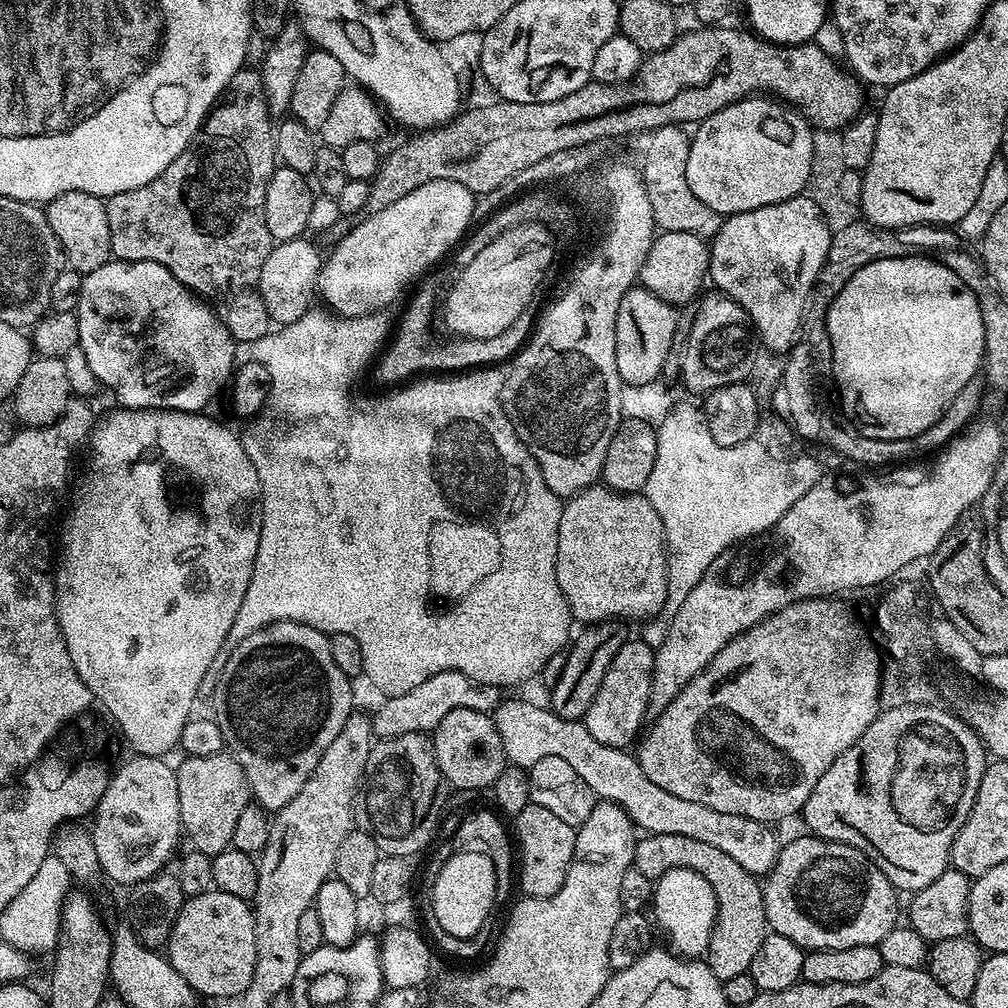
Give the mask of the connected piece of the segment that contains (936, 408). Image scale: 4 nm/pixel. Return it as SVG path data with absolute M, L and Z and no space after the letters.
M901 254L896 257L887 257L885 260L870 262L869 265L858 269L840 291L837 291L831 298L833 298L832 304L827 305L828 337L832 347L838 404L847 423L856 431L866 434L866 438L905 440L922 434L922 430L938 422L938 418L947 410L950 402L954 402L958 390L962 390L962 386L977 379L984 363L984 328L978 298L971 292L970 286L966 286L965 282L958 278L954 270L948 269L938 259L927 260L924 256Z

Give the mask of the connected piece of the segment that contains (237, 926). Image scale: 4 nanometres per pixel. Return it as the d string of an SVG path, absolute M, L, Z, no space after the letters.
M215 890L185 899L166 945L166 959L172 963L174 970L178 970L178 974L182 974L182 978L186 978L193 992L201 997L217 996L220 1000L227 996L238 998L246 990L246 986L250 986L250 978L254 978L257 958L258 942L254 934L252 904L249 901Z

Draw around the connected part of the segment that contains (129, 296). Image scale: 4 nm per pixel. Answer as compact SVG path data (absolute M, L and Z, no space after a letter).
M115 258L108 263L98 266L98 270L87 273L83 277L78 306L76 307L76 321L80 343L78 345L86 354L86 362L90 362L90 368L94 370L97 381L104 384L116 395L115 403L125 408L168 408L171 412L200 412L220 392L220 387L227 385L234 375L236 359L236 344L228 327L221 322L220 317L207 303L202 302L201 297L195 295L166 266L158 266L158 262L134 262L133 260L117 260Z

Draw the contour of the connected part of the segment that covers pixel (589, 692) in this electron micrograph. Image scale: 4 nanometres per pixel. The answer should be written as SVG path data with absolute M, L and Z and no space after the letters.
M604 620L601 624L587 625L584 633L571 641L566 652L566 666L550 688L552 711L567 720L583 720L586 710L590 710L590 702L594 702L594 694L598 694L598 686L602 686L602 678L606 678L606 670L610 670L610 662L614 662L614 654L618 654L629 639L630 632L624 628L627 627L621 621Z

